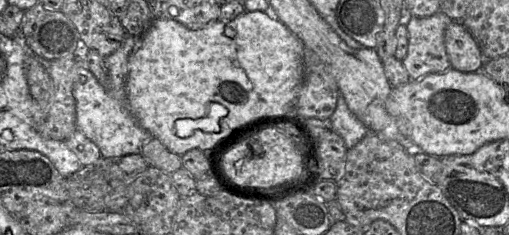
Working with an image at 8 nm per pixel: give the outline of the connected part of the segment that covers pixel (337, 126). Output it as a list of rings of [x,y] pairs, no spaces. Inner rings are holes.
[[[341,94],[330,121],[332,131],[342,137],[347,150],[354,147],[369,132],[368,128],[350,111]]]

